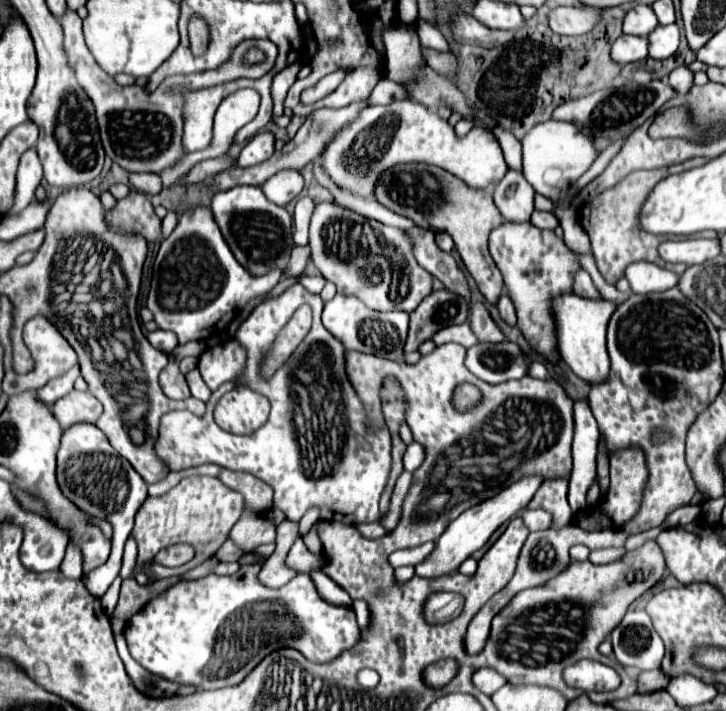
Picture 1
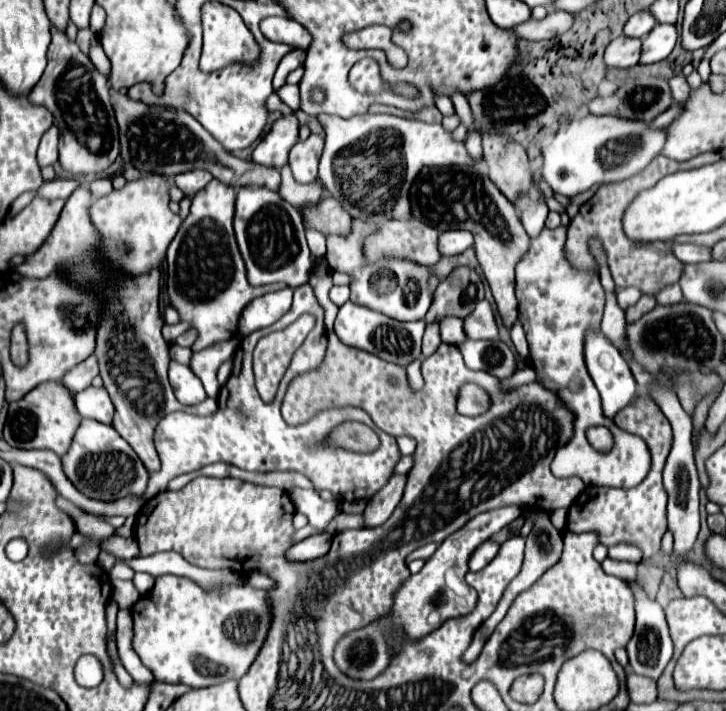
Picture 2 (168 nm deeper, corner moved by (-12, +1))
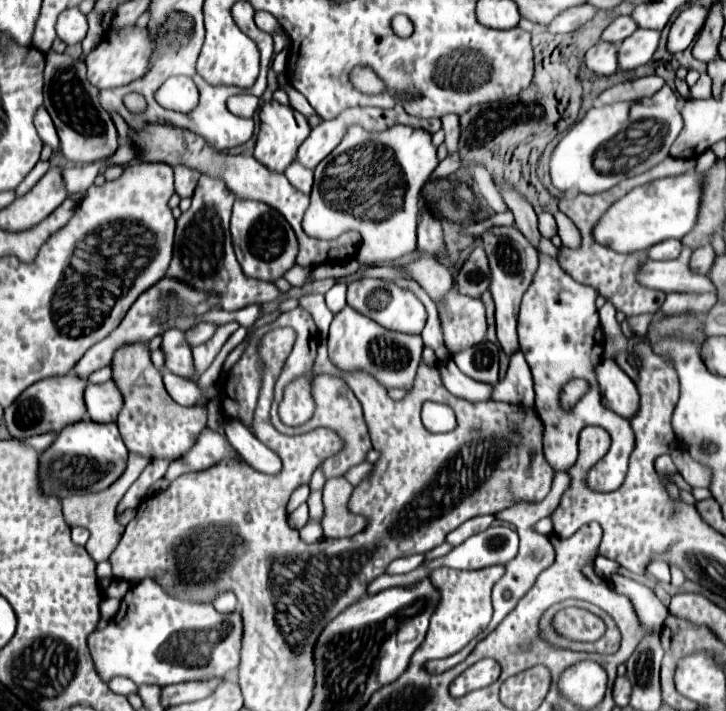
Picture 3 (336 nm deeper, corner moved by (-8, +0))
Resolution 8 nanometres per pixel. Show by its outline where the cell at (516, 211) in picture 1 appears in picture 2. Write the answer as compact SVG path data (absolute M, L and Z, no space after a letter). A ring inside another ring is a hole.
M524 193L516 199L516 209L520 215L520 221L530 237L536 237L544 229L544 221L548 217L548 207L536 193Z

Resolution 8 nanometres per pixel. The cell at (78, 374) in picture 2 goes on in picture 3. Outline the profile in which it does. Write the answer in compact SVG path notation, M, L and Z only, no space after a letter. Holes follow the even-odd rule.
M162 278L158 284L154 284L144 294L140 294L140 298L132 304L132 308L128 310L128 314L124 316L120 326L114 332L110 332L102 342L98 342L90 348L82 356L82 360L74 366L74 372L82 378L88 378L98 368L108 366L118 348L136 344L136 342L150 342L154 336L164 334L168 328L180 328L182 332L186 332L186 330L194 328L198 324L198 320L214 308L220 308L220 304L216 304L216 296L204 296L204 292L192 292L192 288L188 288L186 284L180 284L180 280Z

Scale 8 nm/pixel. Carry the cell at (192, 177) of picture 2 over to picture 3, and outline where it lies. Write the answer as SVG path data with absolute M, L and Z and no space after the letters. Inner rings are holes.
M182 164L174 168L174 186L176 186L176 194L180 198L190 198L196 182L200 178L200 172L196 172L194 168L184 168Z

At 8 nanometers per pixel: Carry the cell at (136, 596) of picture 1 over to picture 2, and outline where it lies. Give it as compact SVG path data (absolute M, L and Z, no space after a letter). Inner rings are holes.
M114 579L112 581L112 597L116 599L120 609L130 609L136 605L136 599L140 599L138 589L134 587L132 581L122 581L122 579Z

